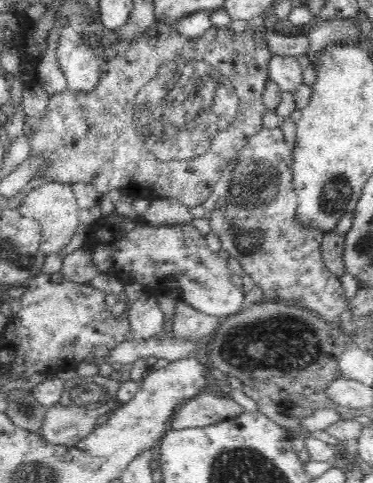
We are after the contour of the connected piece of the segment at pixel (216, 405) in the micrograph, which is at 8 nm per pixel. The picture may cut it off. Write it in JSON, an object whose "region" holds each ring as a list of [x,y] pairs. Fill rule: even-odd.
{"region":[[[202,392],[173,412],[172,429],[201,428],[242,413],[233,399]]]}

